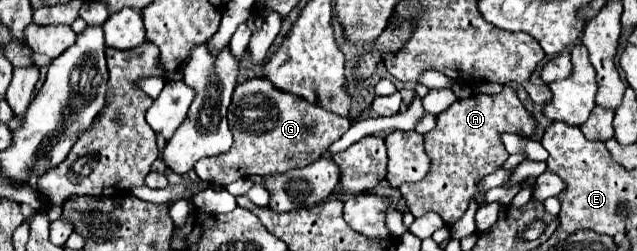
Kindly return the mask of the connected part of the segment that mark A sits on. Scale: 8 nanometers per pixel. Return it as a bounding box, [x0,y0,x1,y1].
[399,85,537,225]

